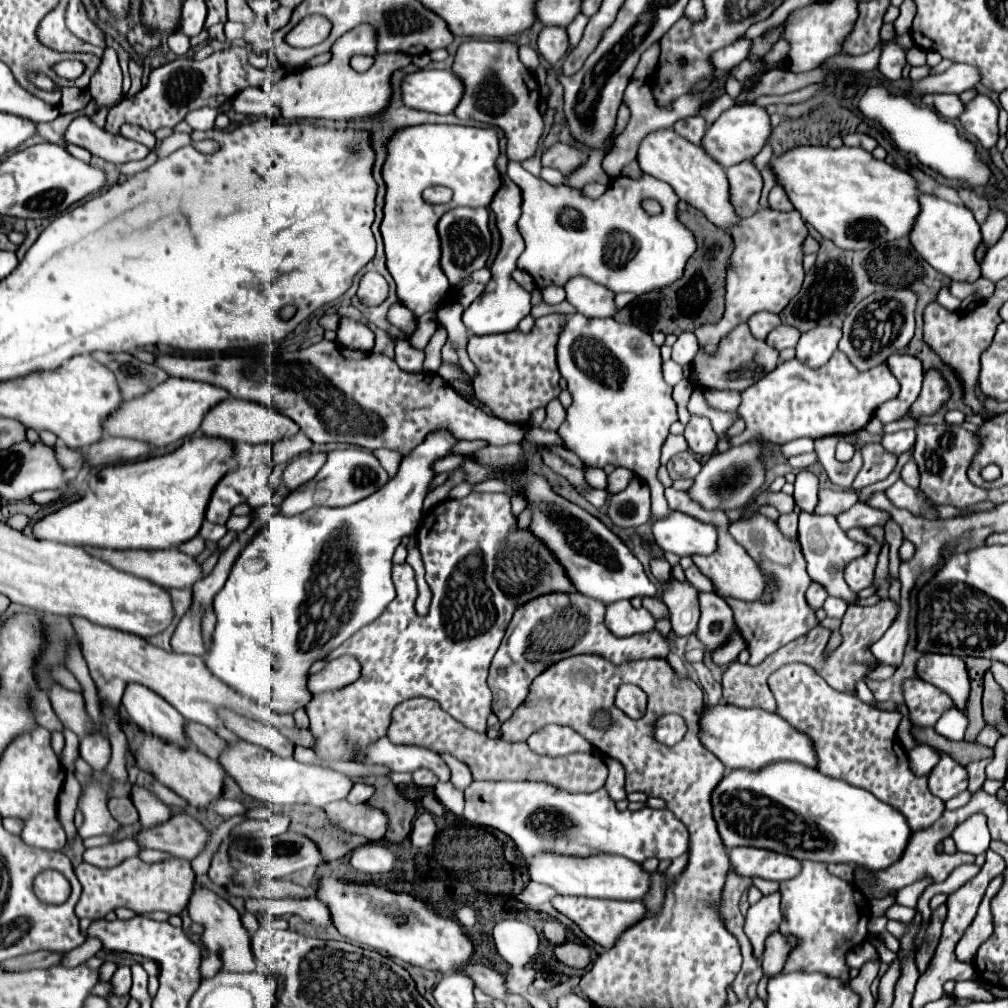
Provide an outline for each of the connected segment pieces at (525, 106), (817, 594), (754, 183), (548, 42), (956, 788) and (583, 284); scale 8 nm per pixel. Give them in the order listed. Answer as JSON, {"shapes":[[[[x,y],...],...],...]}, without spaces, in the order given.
{"shapes":[[[[468,40],[462,42],[452,64],[454,74],[464,82],[464,98],[456,108],[460,120],[474,120],[500,128],[506,138],[506,154],[510,160],[522,162],[534,154],[542,134],[540,116],[540,86],[536,78],[518,60],[518,46],[510,42]]],[[[812,582],[812,584],[810,584],[810,588],[808,588],[808,592],[806,592],[806,602],[810,604],[810,608],[814,608],[814,610],[820,610],[826,598],[828,598],[826,590],[824,590],[820,584]]],[[[744,160],[736,166],[726,170],[730,182],[730,194],[734,200],[734,208],[738,208],[740,216],[752,216],[760,206],[760,190],[762,190],[762,176],[760,170],[754,166],[752,160]]],[[[544,26],[544,30],[538,36],[538,52],[550,66],[554,66],[558,60],[562,60],[568,52],[568,34],[566,34],[566,30]]],[[[942,754],[942,760],[928,774],[928,786],[932,794],[936,794],[946,802],[958,796],[960,792],[968,790],[968,772],[948,754]]],[[[584,276],[568,280],[564,290],[566,290],[566,300],[588,318],[614,318],[614,314],[618,312],[614,302],[614,292],[610,292],[600,284],[594,284]]]]}

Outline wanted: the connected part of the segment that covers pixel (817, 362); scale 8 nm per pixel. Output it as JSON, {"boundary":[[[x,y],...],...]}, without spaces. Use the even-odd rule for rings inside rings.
{"boundary":[[[818,326],[800,336],[796,344],[796,358],[808,368],[820,368],[834,354],[838,340],[842,338],[842,330],[836,326]]]}

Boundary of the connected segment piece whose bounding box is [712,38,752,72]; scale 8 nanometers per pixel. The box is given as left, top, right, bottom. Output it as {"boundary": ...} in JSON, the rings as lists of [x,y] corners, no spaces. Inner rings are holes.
{"boundary":[[[742,38],[742,40],[738,40],[738,42],[722,48],[720,52],[714,52],[714,54],[712,54],[712,64],[714,64],[714,68],[716,68],[718,72],[724,72],[724,70],[730,70],[732,66],[740,64],[742,60],[746,60],[746,56],[748,56],[748,52],[750,52],[750,44],[752,44],[752,40]]]}

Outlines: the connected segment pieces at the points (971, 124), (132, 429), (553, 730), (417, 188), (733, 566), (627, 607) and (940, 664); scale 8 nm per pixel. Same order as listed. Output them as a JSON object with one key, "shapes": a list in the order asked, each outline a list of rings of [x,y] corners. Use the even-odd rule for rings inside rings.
{"shapes":[[[[978,94],[970,104],[966,104],[960,116],[962,128],[976,136],[984,148],[992,148],[998,140],[998,106],[984,94]]],[[[168,378],[166,382],[158,384],[148,394],[126,400],[122,408],[118,408],[108,420],[106,420],[106,434],[108,436],[124,436],[124,438],[136,438],[136,440],[148,440],[156,448],[162,448],[166,444],[174,444],[176,440],[182,440],[186,436],[194,436],[206,412],[214,408],[216,404],[232,398],[230,392],[224,388],[206,384],[206,382],[194,382],[186,378]]],[[[544,726],[528,740],[530,750],[546,756],[564,756],[570,752],[592,752],[592,744],[568,726]]],[[[420,124],[410,128],[398,128],[386,142],[386,160],[382,166],[382,178],[386,182],[384,196],[384,218],[380,224],[380,232],[384,238],[386,250],[386,266],[396,282],[398,298],[404,306],[414,310],[418,316],[436,310],[448,294],[448,280],[440,266],[440,238],[436,234],[436,224],[444,212],[456,206],[488,206],[494,192],[500,188],[502,180],[496,170],[498,158],[498,134],[494,128],[470,128],[470,126],[450,126],[450,124]],[[428,186],[448,186],[452,188],[452,204],[426,204],[422,200],[422,192]]],[[[666,488],[666,500],[668,500],[672,510],[684,512],[688,516],[694,516],[694,518],[702,520],[702,522],[712,522],[712,524],[718,526],[718,550],[712,556],[692,556],[694,564],[716,584],[718,596],[722,596],[722,598],[730,596],[730,598],[738,598],[738,600],[768,600],[768,596],[764,596],[766,576],[760,572],[758,564],[742,550],[742,546],[736,544],[734,540],[730,540],[724,512],[706,512],[696,502],[692,502],[686,496],[686,492],[678,492],[674,488]]],[[[618,600],[614,604],[608,604],[604,612],[604,624],[618,638],[652,632],[656,628],[656,622],[650,616],[650,612],[644,608],[638,610],[632,608],[628,600]]],[[[922,654],[916,662],[918,678],[938,686],[954,700],[958,710],[964,710],[970,692],[966,666],[958,656],[952,654]]]]}

